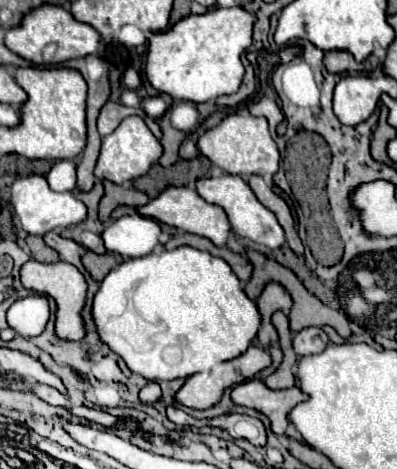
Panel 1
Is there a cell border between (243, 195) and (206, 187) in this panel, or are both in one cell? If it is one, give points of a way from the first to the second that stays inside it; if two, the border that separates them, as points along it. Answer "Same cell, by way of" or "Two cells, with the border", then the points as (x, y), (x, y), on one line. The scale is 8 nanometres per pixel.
Same cell, by way of (223, 192)

